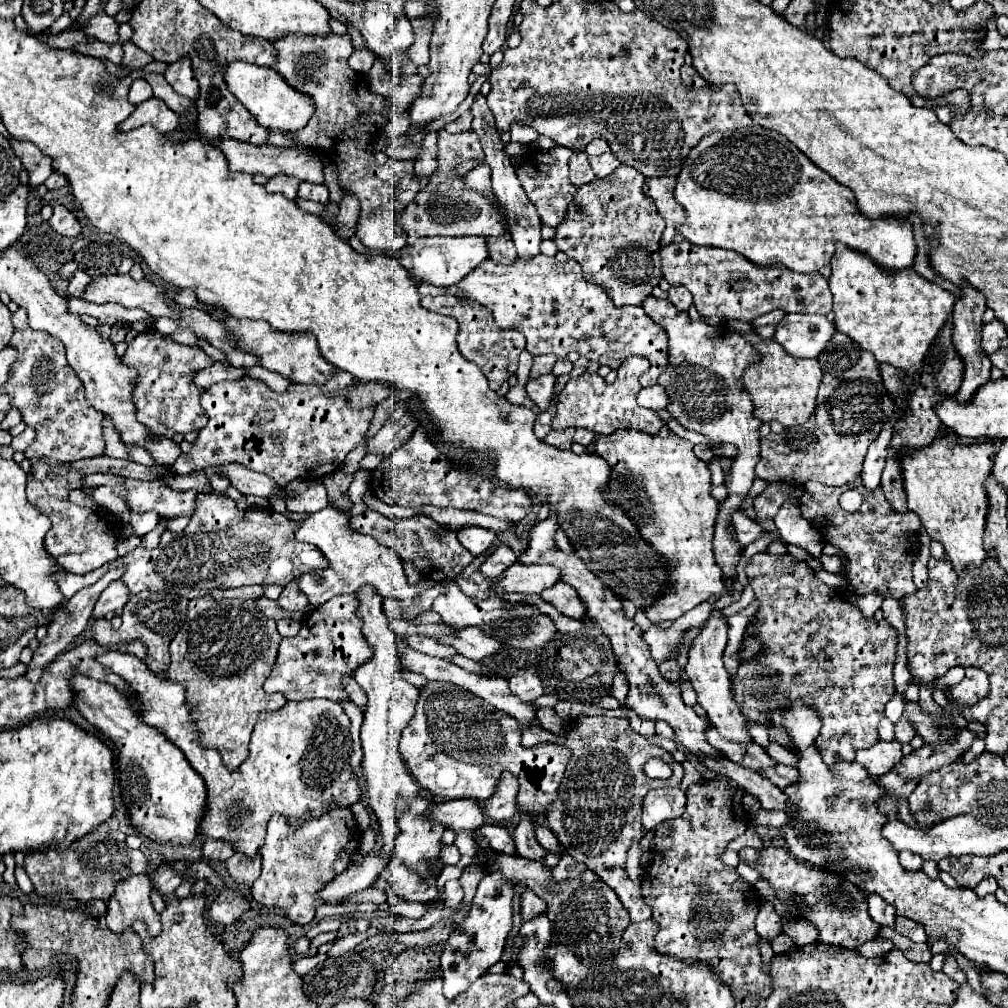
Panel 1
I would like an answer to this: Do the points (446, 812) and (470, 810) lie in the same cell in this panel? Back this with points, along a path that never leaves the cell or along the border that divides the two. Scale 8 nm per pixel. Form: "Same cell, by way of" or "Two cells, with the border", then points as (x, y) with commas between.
Same cell, by way of (457, 809)

